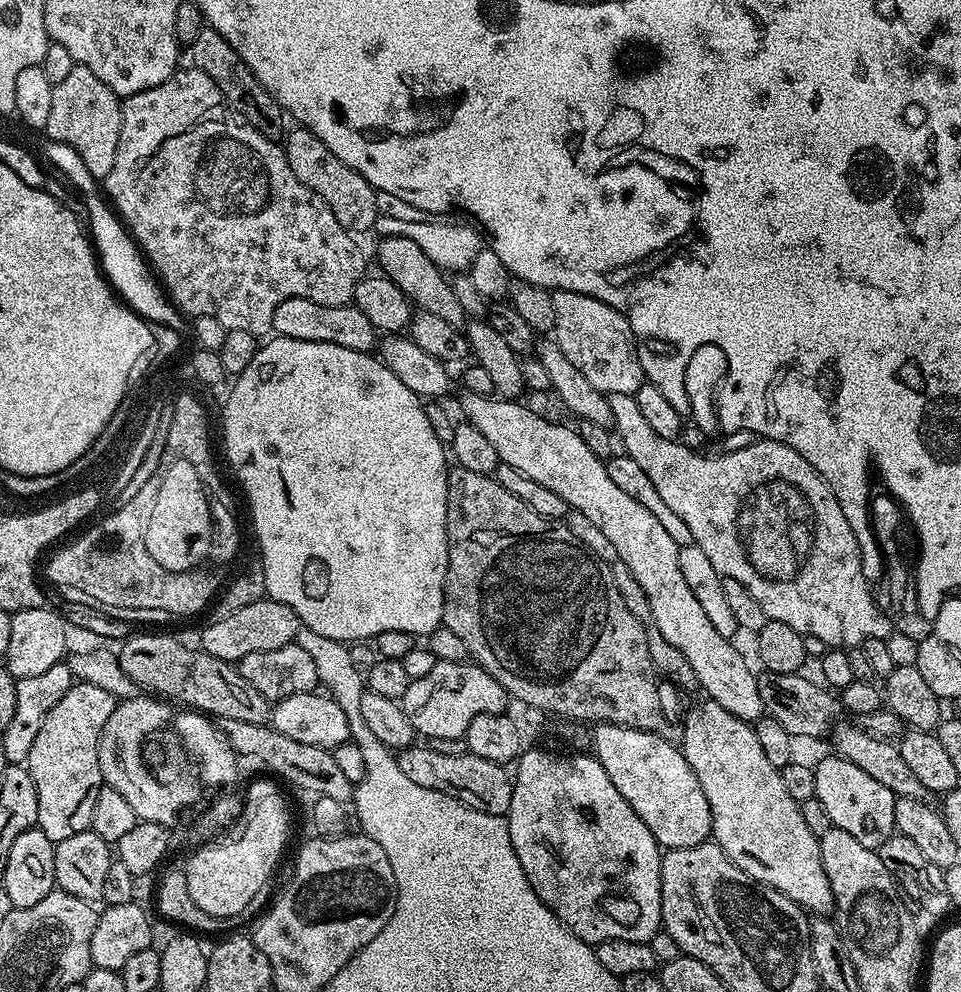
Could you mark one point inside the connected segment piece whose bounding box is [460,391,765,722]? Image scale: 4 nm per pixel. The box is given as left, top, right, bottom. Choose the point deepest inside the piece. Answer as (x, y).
(553, 454)

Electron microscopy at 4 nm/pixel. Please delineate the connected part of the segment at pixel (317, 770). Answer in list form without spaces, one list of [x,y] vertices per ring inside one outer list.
[[[226,718],[219,721],[218,727],[224,731],[224,737],[230,742],[230,746],[236,751],[237,757],[253,756],[260,764],[269,768],[273,777],[281,781],[289,780],[296,788],[305,788],[311,794],[340,798],[348,802],[353,799],[353,785],[346,774],[336,765],[318,766],[314,758],[305,755],[303,744],[294,742],[294,738],[286,738],[286,734],[278,734],[268,724],[255,724],[254,722],[234,722],[234,718]]]

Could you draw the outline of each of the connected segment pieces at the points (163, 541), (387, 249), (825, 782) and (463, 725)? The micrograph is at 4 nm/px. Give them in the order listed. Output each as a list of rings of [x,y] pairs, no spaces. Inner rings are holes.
[[[179,460],[171,463],[172,472],[168,472],[164,488],[160,488],[160,500],[156,500],[156,512],[152,512],[152,524],[148,524],[148,548],[168,568],[188,568],[188,564],[198,568],[209,559],[211,544],[211,510],[206,490],[202,479],[188,472]]]
[[[386,236],[379,241],[376,248],[376,256],[380,259],[379,271],[388,276],[399,286],[413,305],[419,306],[423,311],[430,314],[438,314],[450,326],[458,330],[463,329],[466,324],[466,315],[463,306],[458,302],[458,297],[452,289],[452,281],[446,275],[444,269],[440,268],[410,238],[401,236]]]
[[[829,754],[821,764],[815,765],[816,769],[816,799],[826,806],[826,814],[830,814],[833,828],[846,830],[862,846],[879,850],[882,842],[886,842],[896,832],[894,822],[894,802],[896,795],[882,782],[870,778],[866,770],[858,770],[854,762],[844,760],[835,754]]]
[[[437,660],[434,670],[422,678],[413,680],[406,690],[402,707],[410,726],[421,737],[434,739],[464,737],[470,722],[480,714],[498,714],[510,704],[508,691],[491,674],[475,662],[446,662]]]

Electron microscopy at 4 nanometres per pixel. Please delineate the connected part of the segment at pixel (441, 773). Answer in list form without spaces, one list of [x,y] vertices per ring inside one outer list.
[[[413,746],[399,749],[396,761],[402,766],[402,774],[410,778],[418,786],[426,786],[426,790],[438,790],[461,800],[479,812],[507,817],[512,797],[512,781],[509,769],[502,764],[495,764],[486,758],[478,758],[470,751],[462,754],[438,753],[430,746]]]

